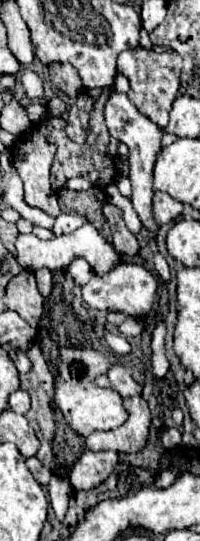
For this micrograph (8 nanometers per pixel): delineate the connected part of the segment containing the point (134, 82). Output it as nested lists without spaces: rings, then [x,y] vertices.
[[[145,48],[125,50],[119,54],[117,72],[129,80],[129,100],[137,106],[137,110],[151,118],[161,130],[169,122],[171,104],[179,92],[179,74],[181,74],[181,56],[177,52],[149,52]]]

